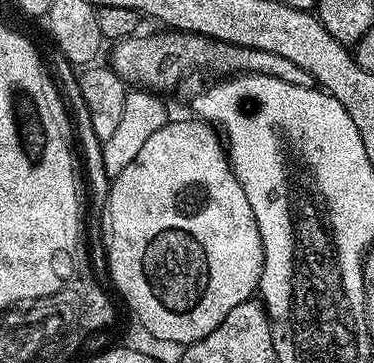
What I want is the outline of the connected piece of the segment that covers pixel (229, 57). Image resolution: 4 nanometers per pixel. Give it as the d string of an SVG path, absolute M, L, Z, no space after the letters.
M162 29L159 32L159 35L135 33L117 40L111 46L114 48L110 51L108 65L120 78L126 80L127 84L137 85L142 89L174 87L181 79L186 79L197 71L206 71L218 63L222 73L267 75L280 81L288 81L288 85L315 86L314 77L312 73L308 73L308 69L300 69L300 65L287 61L277 53L264 53L264 49L237 47L231 43L219 46L215 40L207 39L204 35L192 35L188 31Z

